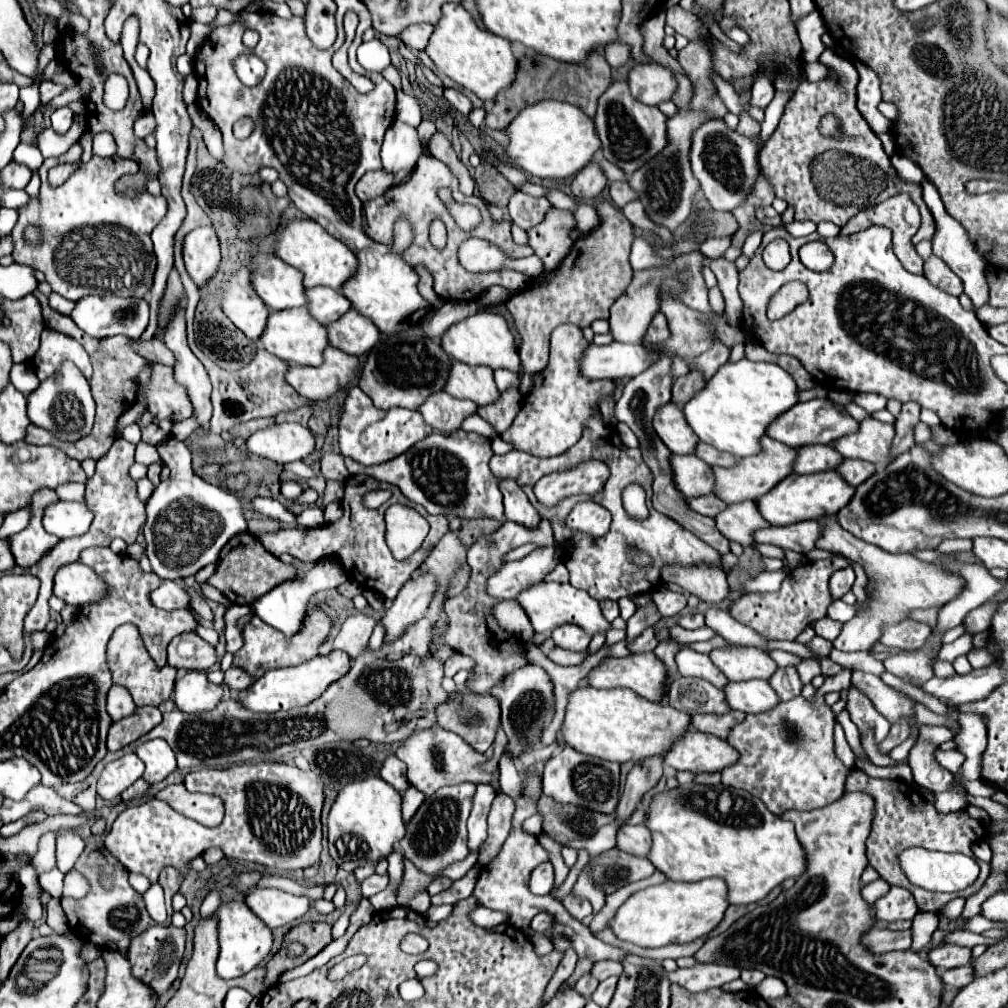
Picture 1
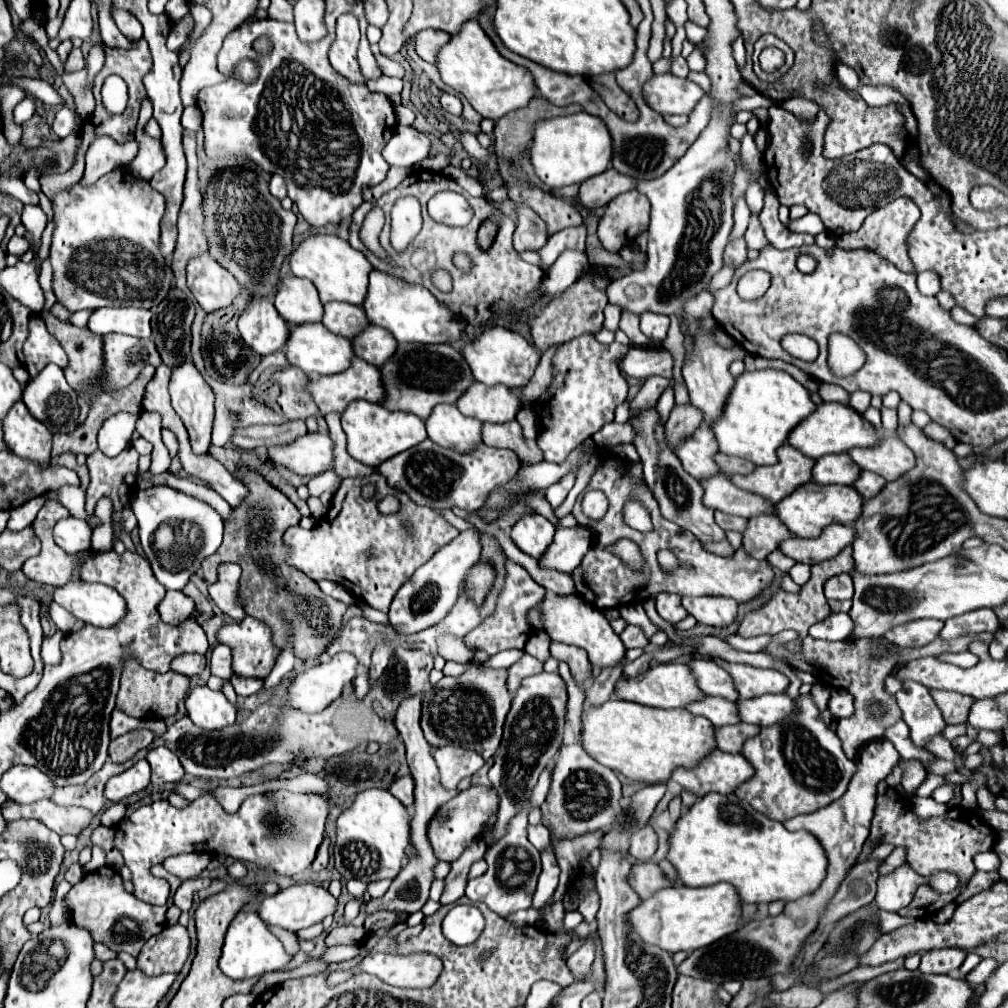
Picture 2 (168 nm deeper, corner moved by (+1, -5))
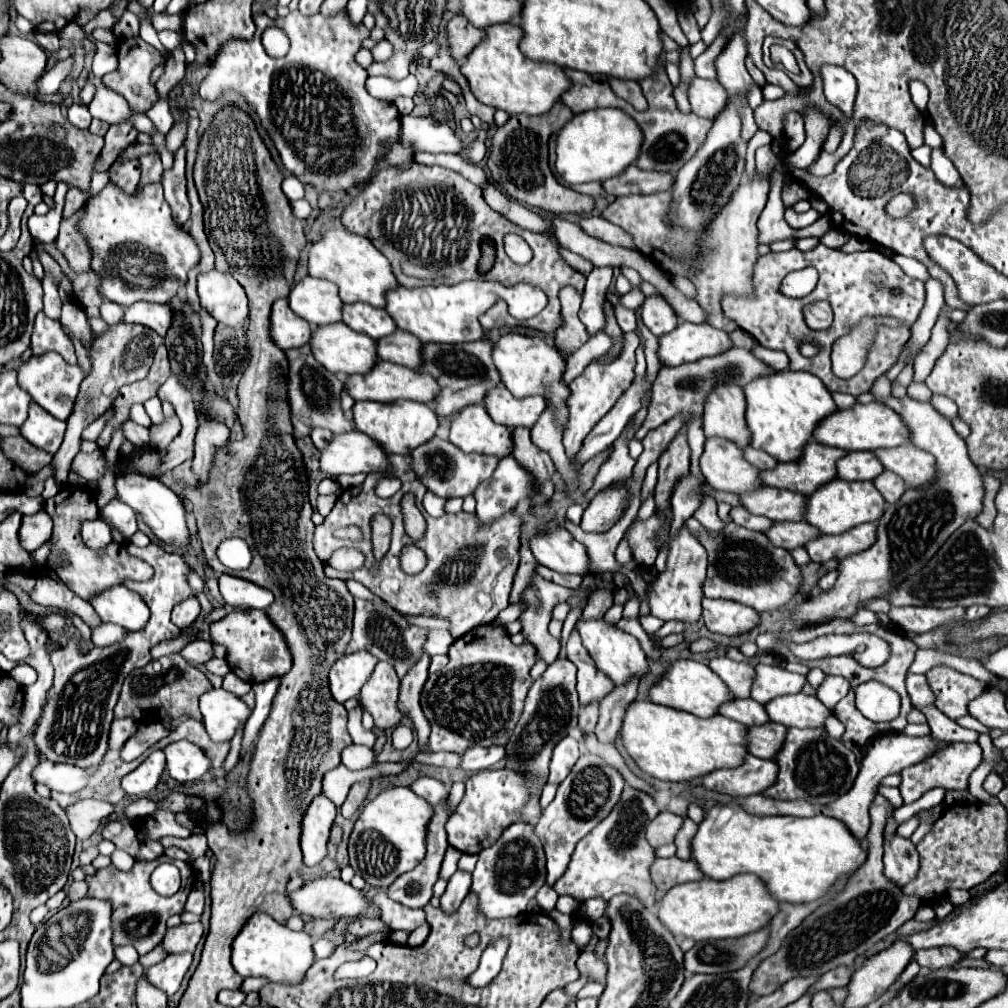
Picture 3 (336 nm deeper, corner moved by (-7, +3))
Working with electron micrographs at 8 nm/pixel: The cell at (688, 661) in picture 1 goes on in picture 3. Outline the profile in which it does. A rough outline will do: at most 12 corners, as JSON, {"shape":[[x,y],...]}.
{"shape":[[726,656],[710,668],[736,698],[748,698],[756,670]]}

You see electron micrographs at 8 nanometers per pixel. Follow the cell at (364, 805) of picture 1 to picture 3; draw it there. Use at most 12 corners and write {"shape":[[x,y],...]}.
{"shape":[[382,790],[350,834],[350,866],[388,888],[426,856],[434,808]]}

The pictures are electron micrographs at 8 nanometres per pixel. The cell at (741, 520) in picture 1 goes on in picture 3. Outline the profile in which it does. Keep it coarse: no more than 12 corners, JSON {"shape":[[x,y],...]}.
{"shape":[[776,522],[766,536],[786,550],[818,536],[808,522]]}

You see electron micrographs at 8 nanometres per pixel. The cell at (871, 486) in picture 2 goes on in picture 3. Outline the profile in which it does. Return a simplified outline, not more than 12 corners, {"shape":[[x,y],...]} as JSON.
{"shape":[[890,470],[874,480],[888,504],[900,500],[906,482]]}

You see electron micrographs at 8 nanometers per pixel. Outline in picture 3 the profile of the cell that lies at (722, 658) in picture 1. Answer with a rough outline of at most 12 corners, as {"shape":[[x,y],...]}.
{"shape":[[758,664],[752,698],[768,704],[802,692],[806,676]]}

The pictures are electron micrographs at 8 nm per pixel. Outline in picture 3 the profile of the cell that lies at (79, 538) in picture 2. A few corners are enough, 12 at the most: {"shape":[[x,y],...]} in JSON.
{"shape":[[102,518],[82,524],[84,544],[102,550],[114,540]]}

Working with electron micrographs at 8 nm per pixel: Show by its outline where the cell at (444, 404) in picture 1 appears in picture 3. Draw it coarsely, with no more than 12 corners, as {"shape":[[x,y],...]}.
{"shape":[[482,404],[452,418],[450,442],[462,452],[512,456],[512,430]]}

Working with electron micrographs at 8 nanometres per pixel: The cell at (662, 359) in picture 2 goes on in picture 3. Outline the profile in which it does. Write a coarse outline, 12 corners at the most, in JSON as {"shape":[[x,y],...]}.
{"shape":[[680,322],[660,338],[658,358],[676,366],[734,344],[710,324]]}

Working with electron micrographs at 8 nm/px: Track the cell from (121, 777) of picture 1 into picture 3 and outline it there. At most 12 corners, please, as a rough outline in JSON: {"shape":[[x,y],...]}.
{"shape":[[154,750],[134,772],[122,778],[128,796],[154,790],[166,758]]}

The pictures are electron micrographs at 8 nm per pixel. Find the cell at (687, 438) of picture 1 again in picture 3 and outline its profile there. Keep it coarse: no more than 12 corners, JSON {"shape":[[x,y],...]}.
{"shape":[[706,440],[700,468],[708,484],[744,494],[762,486],[730,440]]}

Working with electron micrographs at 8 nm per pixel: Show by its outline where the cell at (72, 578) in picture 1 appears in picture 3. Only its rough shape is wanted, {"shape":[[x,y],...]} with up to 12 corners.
{"shape":[[114,586],[90,604],[104,622],[130,632],[150,618],[146,602]]}

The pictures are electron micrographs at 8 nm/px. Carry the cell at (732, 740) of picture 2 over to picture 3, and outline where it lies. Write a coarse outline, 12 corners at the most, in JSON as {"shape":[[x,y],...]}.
{"shape":[[770,722],[748,728],[752,756],[774,760],[786,726]]}

